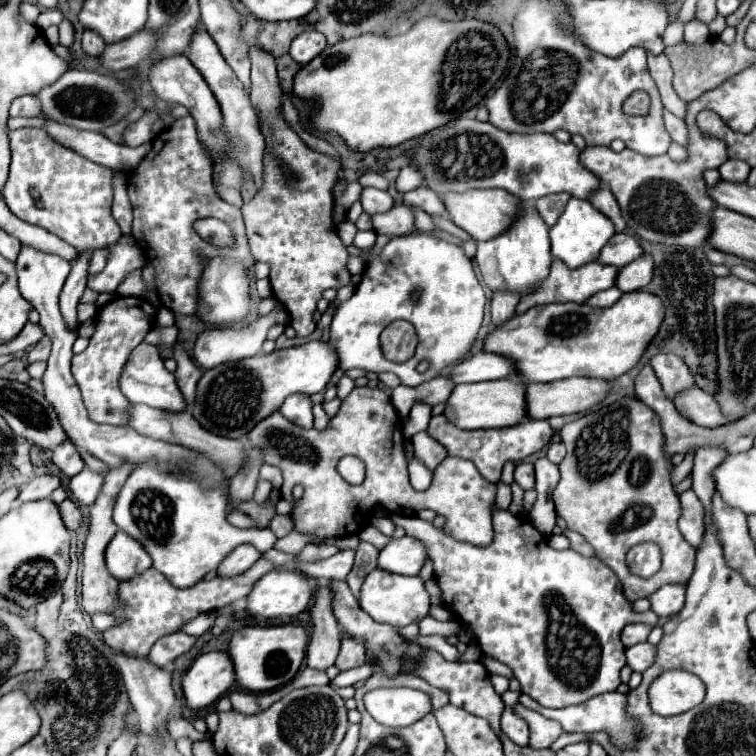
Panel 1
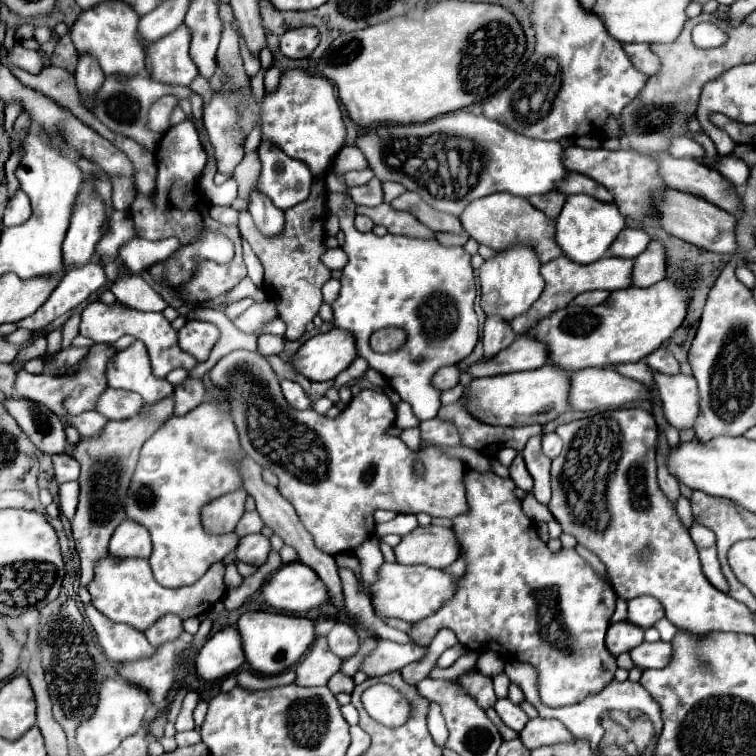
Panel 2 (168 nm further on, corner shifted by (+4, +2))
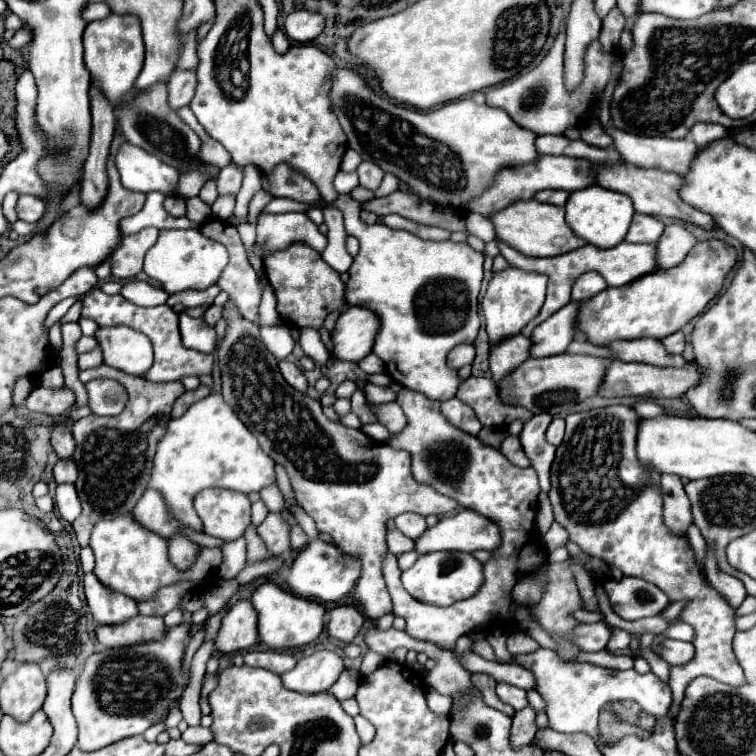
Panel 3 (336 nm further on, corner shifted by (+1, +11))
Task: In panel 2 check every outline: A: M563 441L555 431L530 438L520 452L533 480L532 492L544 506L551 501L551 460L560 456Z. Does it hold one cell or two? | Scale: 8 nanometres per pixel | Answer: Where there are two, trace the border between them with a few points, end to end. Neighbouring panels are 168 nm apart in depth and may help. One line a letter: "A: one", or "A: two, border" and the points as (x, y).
A: two, border (542, 435), (540, 441), (541, 451), (551, 459)

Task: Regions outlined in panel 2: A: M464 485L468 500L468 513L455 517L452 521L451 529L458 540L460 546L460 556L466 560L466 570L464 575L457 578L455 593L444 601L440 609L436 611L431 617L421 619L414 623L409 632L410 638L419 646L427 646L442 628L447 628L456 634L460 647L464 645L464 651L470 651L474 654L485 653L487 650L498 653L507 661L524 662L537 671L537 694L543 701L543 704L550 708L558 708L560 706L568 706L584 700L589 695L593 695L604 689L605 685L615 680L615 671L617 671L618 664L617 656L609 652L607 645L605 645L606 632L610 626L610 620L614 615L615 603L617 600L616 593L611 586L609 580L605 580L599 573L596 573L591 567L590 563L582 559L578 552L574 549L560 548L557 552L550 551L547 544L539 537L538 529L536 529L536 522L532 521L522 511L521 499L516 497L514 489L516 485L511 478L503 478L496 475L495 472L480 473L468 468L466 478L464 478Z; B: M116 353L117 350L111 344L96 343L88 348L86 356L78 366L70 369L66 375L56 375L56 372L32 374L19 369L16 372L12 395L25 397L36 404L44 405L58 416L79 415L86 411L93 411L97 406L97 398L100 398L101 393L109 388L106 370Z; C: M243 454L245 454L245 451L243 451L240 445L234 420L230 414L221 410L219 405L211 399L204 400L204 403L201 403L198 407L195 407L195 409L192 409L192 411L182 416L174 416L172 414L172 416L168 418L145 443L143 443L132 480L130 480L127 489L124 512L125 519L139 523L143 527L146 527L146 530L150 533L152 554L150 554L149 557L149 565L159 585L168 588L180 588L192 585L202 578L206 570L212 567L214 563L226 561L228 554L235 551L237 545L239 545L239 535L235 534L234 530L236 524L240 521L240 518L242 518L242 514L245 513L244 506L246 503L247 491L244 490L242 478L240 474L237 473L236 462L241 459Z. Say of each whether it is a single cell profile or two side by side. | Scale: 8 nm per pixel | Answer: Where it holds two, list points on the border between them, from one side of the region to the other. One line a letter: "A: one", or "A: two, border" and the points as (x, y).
A: one
B: one
C: two, border (242, 488), (214, 498), (200, 513), (201, 523), (208, 531), (233, 533)

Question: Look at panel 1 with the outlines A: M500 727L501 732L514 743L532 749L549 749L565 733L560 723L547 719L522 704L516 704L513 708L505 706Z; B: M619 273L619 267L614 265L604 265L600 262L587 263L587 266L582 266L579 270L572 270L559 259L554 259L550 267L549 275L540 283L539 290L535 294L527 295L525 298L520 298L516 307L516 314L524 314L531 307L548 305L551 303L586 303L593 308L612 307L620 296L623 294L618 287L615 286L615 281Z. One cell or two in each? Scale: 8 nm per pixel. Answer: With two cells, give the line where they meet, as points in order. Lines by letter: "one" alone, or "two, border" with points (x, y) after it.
A: two, border (512, 709), (528, 726), (529, 745)
B: two, border (614, 286), (599, 290), (584, 301)

